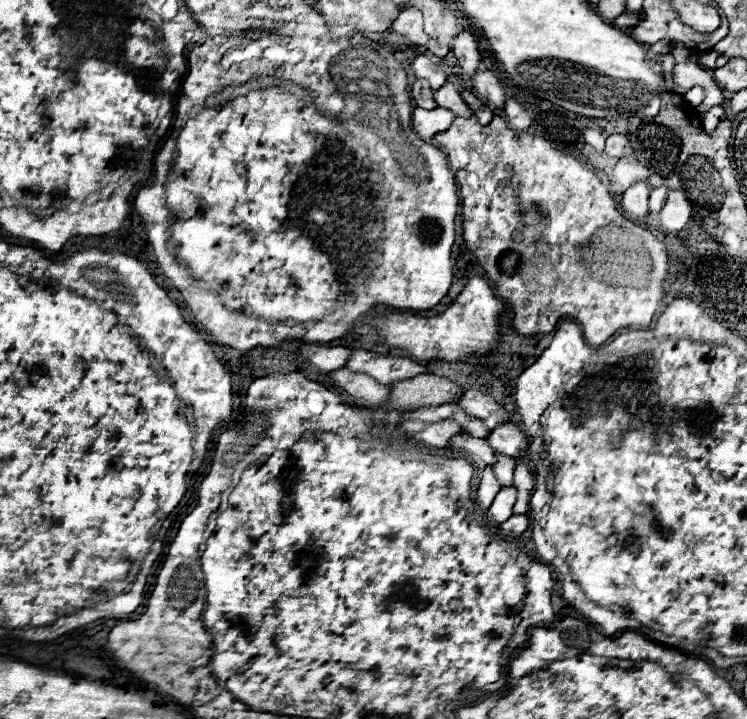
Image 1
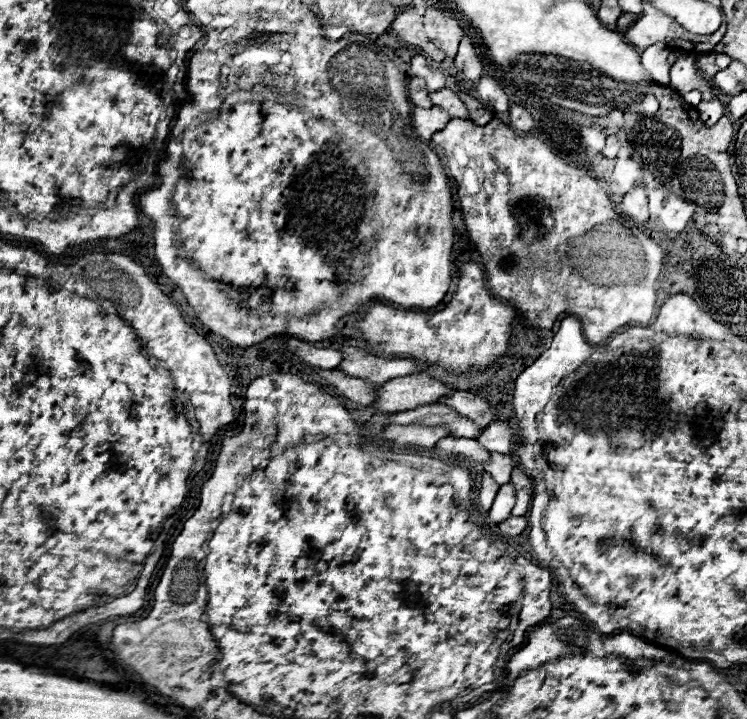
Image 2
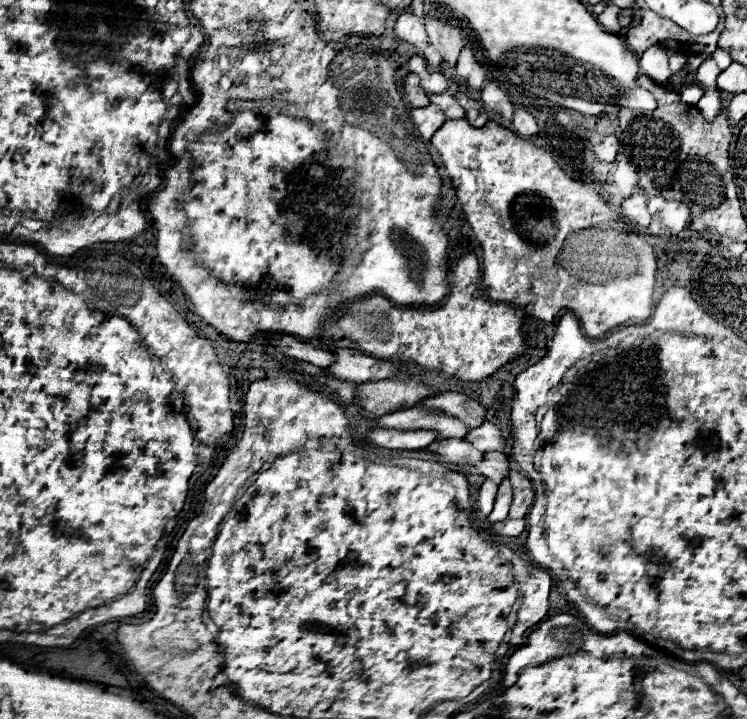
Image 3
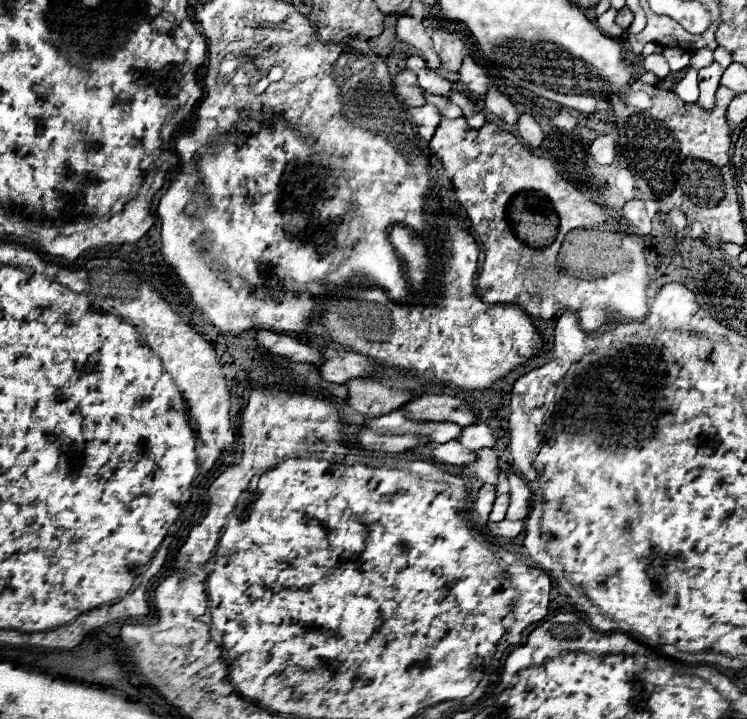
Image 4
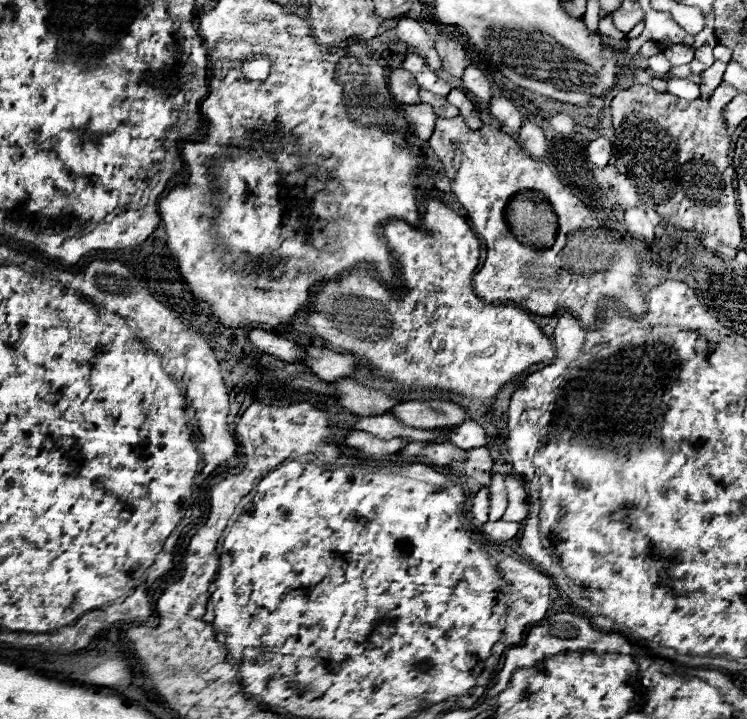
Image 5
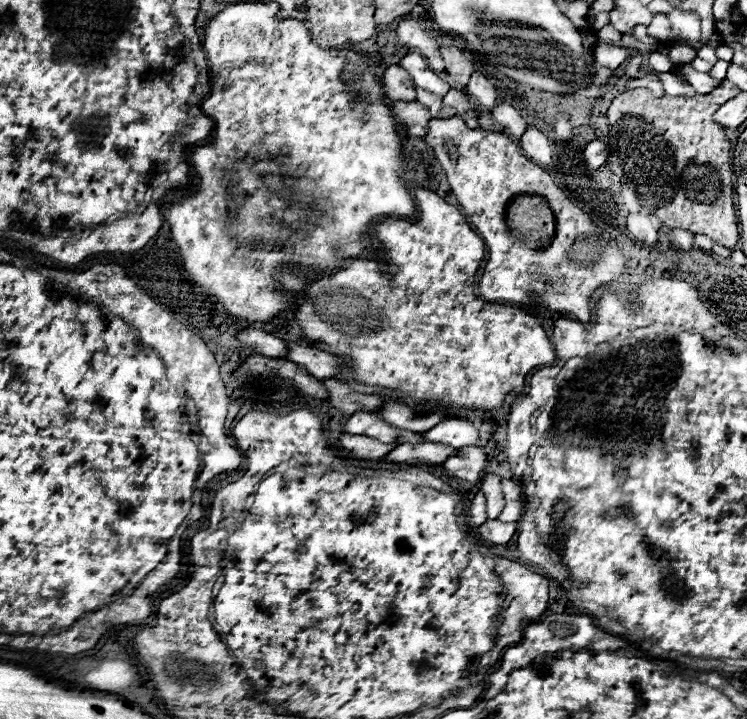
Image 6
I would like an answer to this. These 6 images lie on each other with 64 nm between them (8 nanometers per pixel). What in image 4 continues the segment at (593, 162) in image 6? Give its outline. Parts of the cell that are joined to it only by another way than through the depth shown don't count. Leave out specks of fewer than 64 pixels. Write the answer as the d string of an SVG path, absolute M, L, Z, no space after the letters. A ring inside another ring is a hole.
M598 136L592 144L590 144L590 154L592 158L596 160L596 164L600 166L606 166L606 164L612 164L612 158L616 154L614 150L614 140L612 136Z

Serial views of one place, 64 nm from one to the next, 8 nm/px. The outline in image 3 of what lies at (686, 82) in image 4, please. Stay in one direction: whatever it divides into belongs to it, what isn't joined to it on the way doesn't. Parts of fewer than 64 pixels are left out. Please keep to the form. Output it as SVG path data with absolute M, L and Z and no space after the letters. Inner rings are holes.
M692 80L692 82L688 82L686 86L682 86L682 88L678 90L678 94L682 96L684 102L688 102L688 104L698 104L698 100L700 100L700 96L702 96L702 90L700 90L700 86Z

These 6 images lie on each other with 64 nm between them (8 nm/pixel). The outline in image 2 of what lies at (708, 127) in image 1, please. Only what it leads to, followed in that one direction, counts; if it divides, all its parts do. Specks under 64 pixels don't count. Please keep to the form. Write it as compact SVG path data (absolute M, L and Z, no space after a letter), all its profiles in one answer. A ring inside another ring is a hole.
M718 98L702 100L696 108L698 108L698 112L700 112L700 118L702 118L708 126L716 124L716 120L718 120L720 116L724 116L724 106L722 106L722 102L720 102Z

